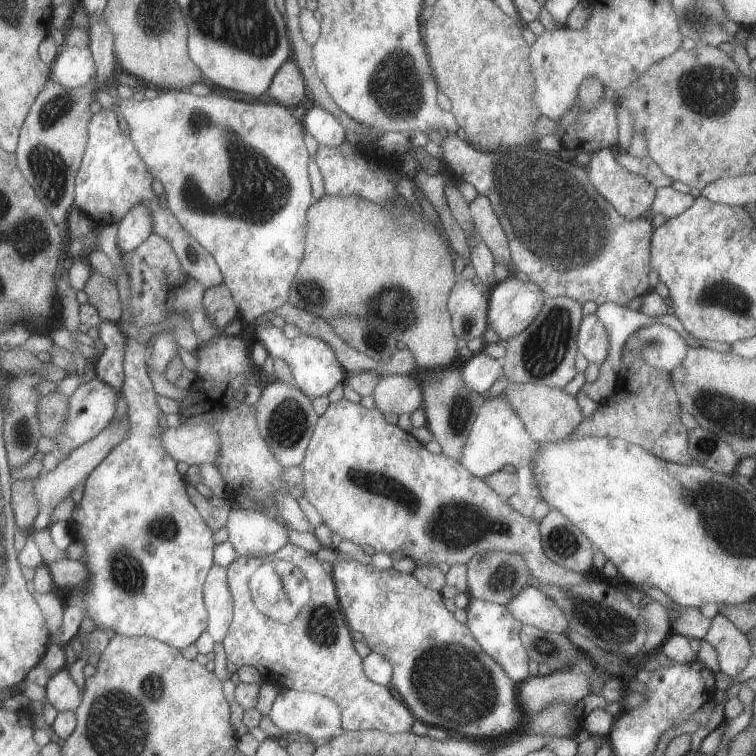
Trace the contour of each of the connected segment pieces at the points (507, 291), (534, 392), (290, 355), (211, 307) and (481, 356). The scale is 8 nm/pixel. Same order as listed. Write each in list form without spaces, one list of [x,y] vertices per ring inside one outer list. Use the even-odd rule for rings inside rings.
[[[514,276],[506,278],[503,282],[496,284],[490,293],[488,327],[496,331],[502,342],[521,334],[542,311],[545,298],[546,294],[538,284],[530,280],[521,282]]]
[[[508,379],[508,386],[504,389],[502,395],[511,403],[514,411],[520,416],[531,438],[540,444],[572,435],[585,420],[577,399],[570,394],[566,394],[563,388],[515,384]]]
[[[269,321],[256,326],[256,336],[273,359],[284,360],[291,369],[294,384],[311,400],[328,395],[338,383],[346,380],[348,373],[338,362],[333,349],[324,340],[300,334],[297,338],[288,339],[283,330],[274,327]]]
[[[224,282],[205,290],[203,304],[208,319],[222,331],[236,316],[240,317],[237,303]]]
[[[484,351],[474,354],[471,360],[464,360],[461,372],[465,386],[478,395],[485,395],[494,388],[495,382],[502,375],[502,360],[491,358]]]

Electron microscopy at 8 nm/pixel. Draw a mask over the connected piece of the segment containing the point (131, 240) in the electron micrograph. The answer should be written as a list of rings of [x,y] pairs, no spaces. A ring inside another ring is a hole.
[[[143,205],[134,206],[120,221],[117,244],[123,253],[132,253],[152,234],[149,211]]]

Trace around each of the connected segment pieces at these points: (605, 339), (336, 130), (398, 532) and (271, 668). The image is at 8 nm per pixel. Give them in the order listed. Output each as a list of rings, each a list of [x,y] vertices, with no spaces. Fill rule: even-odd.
[[[596,314],[584,316],[577,337],[579,351],[589,363],[602,364],[609,354],[609,335]]]
[[[310,103],[304,113],[304,120],[300,120],[304,131],[310,133],[319,144],[336,147],[349,139],[338,118],[318,104]]]
[[[346,399],[338,400],[338,402],[330,403],[330,406],[323,416],[319,417],[316,424],[312,439],[310,440],[307,452],[300,466],[303,473],[302,485],[299,488],[300,493],[316,507],[316,510],[322,517],[325,526],[330,528],[332,535],[340,535],[343,540],[348,540],[360,547],[372,548],[375,552],[391,553],[393,551],[401,550],[406,557],[412,558],[415,564],[420,566],[438,565],[446,562],[450,567],[453,565],[466,565],[475,555],[491,552],[501,551],[502,553],[517,555],[523,557],[527,568],[533,576],[536,583],[551,583],[562,587],[571,585],[580,585],[587,581],[594,581],[588,576],[567,570],[558,564],[552,563],[544,554],[543,542],[539,532],[539,522],[537,518],[534,521],[526,519],[522,514],[519,514],[506,500],[502,499],[484,479],[473,476],[464,466],[458,461],[452,460],[448,456],[441,454],[432,454],[426,450],[420,440],[416,440],[411,432],[404,431],[397,425],[388,424],[384,414],[379,409],[365,408],[362,404],[354,404]]]
[[[287,543],[283,548],[270,557],[294,564],[300,568],[311,585],[311,600],[300,610],[300,615],[292,623],[278,623],[259,612],[253,604],[251,592],[248,590],[254,572],[265,562],[266,558],[254,556],[239,556],[227,568],[228,585],[233,597],[234,615],[228,635],[222,642],[227,660],[233,669],[245,665],[256,668],[264,682],[270,682],[281,690],[307,691],[334,700],[341,711],[344,731],[366,731],[375,729],[382,733],[409,732],[412,729],[415,717],[400,700],[392,688],[384,687],[369,680],[363,670],[363,659],[355,650],[353,633],[347,626],[345,615],[336,593],[333,577],[324,571],[315,554],[311,554],[294,544]]]

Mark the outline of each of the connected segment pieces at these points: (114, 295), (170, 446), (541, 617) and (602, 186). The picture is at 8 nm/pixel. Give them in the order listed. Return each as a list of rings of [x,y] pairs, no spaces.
[[[92,271],[84,291],[89,297],[89,304],[99,313],[102,320],[116,324],[120,322],[123,305],[117,284]]]
[[[213,424],[181,425],[178,428],[161,428],[161,440],[176,463],[200,466],[216,465],[220,459],[221,437]]]
[[[534,584],[524,586],[506,606],[507,610],[522,625],[531,625],[548,633],[564,633],[568,628],[568,622],[562,610],[550,599],[545,596]]]
[[[603,149],[592,155],[588,165],[588,177],[592,187],[624,218],[635,220],[650,215],[657,189],[642,176],[630,173],[616,162],[616,150]]]

